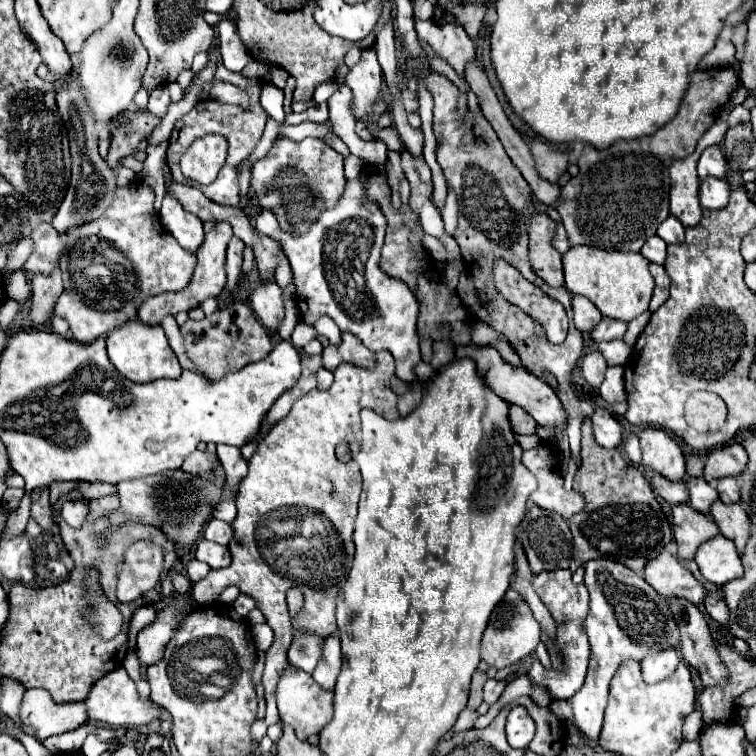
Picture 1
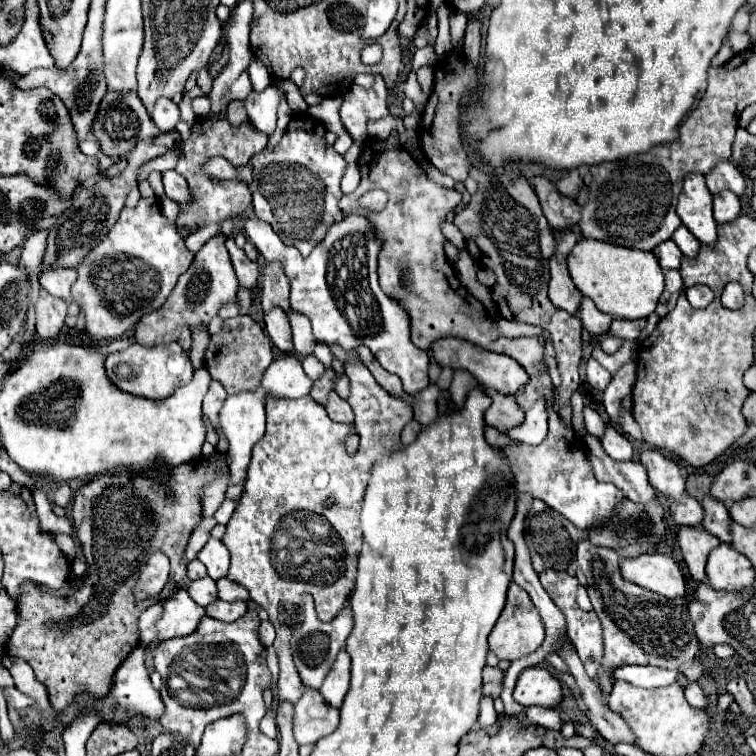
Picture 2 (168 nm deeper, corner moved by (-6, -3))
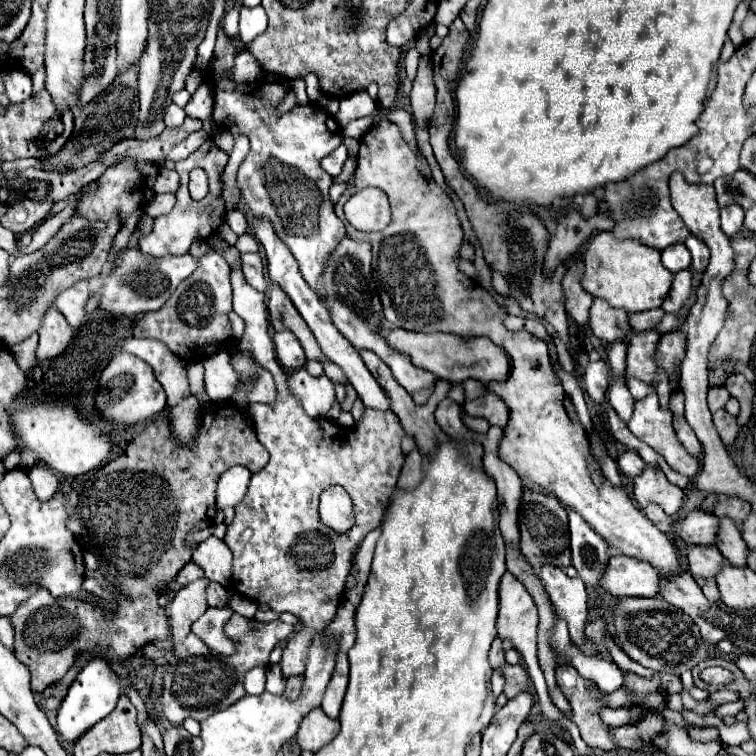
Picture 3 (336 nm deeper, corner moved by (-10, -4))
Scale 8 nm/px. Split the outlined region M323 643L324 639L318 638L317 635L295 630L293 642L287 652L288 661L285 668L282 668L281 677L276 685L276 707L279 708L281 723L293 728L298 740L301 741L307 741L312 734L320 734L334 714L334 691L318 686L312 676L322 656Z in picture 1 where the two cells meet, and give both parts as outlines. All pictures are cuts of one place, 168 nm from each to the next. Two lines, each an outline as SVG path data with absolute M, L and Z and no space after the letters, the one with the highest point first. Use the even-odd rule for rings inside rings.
M295 630L293 642L287 652L288 662L296 668L312 673L322 656L324 639L310 635L305 631Z
M288 661L285 668L282 668L281 677L276 685L275 696L282 725L293 728L298 740L301 741L307 741L307 738L312 734L320 734L334 714L334 691L321 688L316 684L312 673L296 668L293 663Z

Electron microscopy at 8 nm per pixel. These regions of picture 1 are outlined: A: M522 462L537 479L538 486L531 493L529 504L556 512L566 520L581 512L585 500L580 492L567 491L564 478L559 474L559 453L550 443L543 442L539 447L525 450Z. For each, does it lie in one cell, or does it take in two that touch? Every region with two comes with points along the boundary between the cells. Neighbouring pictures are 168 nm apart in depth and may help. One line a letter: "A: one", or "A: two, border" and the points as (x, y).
A: one

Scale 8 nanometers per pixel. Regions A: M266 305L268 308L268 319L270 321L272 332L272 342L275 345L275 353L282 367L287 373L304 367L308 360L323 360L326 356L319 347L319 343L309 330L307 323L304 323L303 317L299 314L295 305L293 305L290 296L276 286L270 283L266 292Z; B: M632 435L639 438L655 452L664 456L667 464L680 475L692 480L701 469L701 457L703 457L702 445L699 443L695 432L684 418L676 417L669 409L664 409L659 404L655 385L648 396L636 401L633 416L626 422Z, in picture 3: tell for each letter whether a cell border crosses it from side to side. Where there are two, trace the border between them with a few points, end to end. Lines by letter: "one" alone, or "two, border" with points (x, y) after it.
A: two, border (273, 331), (289, 330), (298, 340), (304, 355), (308, 359)
B: two, border (675, 416), (673, 418), (673, 426), (678, 439), (689, 452), (700, 458)

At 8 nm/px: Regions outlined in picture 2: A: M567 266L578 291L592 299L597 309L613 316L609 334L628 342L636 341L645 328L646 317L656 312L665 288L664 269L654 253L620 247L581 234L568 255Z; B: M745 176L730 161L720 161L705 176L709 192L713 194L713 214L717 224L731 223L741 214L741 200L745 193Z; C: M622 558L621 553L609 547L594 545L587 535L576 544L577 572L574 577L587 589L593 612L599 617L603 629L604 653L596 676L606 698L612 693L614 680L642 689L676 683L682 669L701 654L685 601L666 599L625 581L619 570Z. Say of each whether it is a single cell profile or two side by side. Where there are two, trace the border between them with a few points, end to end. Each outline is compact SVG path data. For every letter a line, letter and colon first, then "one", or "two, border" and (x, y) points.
A: two, border (645, 318), (629, 318), (614, 319)
B: two, border (713, 196), (728, 189), (741, 199)
C: two, border (680, 672), (675, 668), (624, 663), (616, 666), (611, 671), (611, 676), (614, 679)

